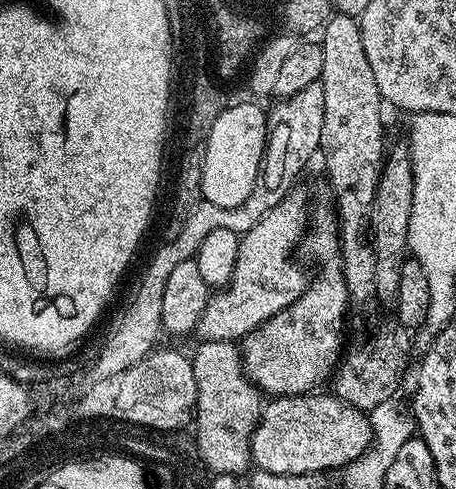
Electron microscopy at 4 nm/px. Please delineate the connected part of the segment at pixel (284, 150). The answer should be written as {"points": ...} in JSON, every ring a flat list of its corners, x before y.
{"points":[[320,81,311,83,311,87,303,87,303,91,295,91,295,95,278,100,278,105,268,110,268,141,265,144,264,162,260,169,260,177,254,185,251,195,245,203,237,207,219,207,215,203,201,199,186,215,181,230,166,246,160,247,155,254,154,263,162,267,164,275,170,277,170,271,184,261,194,260,207,235,211,231,235,231,239,235,253,227,271,207,289,196,298,184,297,176,305,169,305,164,314,156,318,156,321,148,321,132,323,131,323,87]]}

